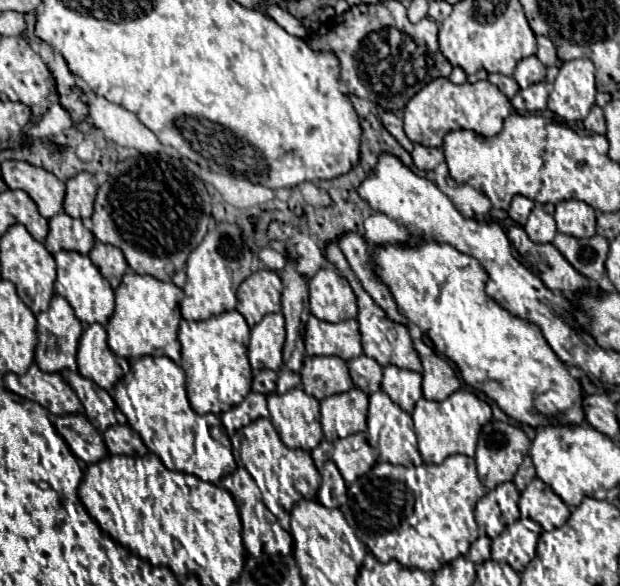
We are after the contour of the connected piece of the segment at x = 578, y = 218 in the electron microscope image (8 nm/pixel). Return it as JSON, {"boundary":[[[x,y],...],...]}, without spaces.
{"boundary":[[[564,200],[556,204],[554,220],[558,232],[574,238],[590,238],[596,234],[596,212],[580,200]]]}

